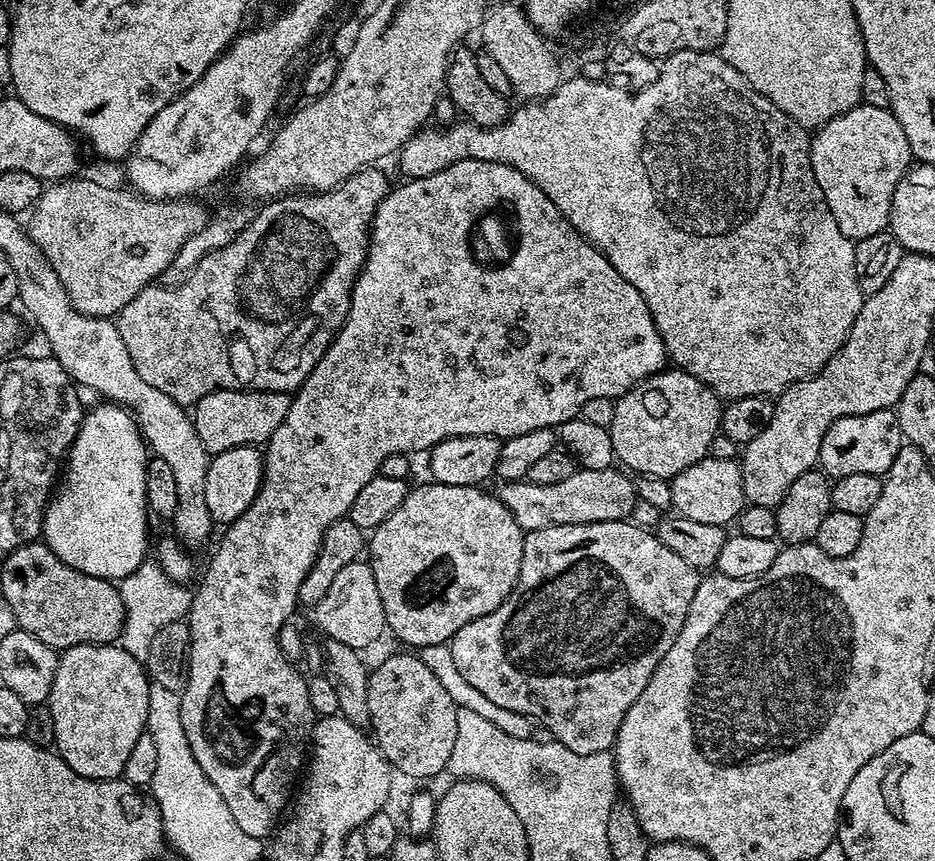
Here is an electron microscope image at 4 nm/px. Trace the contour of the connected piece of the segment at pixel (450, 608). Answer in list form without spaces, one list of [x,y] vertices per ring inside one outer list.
[[[427,482],[413,487],[402,506],[376,528],[371,529],[366,544],[367,555],[385,611],[387,631],[401,640],[401,645],[419,650],[435,644],[448,644],[462,626],[490,614],[512,592],[522,566],[525,531],[514,522],[499,495],[492,496],[483,487],[446,486]]]

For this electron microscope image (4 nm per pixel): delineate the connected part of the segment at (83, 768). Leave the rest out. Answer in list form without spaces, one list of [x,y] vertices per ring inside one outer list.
[[[119,643],[79,644],[63,649],[54,674],[54,686],[46,701],[54,714],[55,751],[78,774],[91,780],[123,777],[126,758],[148,727],[148,689],[145,665],[135,660]]]

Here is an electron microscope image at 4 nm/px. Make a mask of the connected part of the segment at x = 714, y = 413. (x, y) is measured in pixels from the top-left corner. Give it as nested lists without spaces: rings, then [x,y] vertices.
[[[672,366],[654,373],[653,376],[647,376],[616,400],[614,422],[610,422],[608,427],[608,434],[613,440],[615,459],[625,469],[628,467],[641,477],[652,477],[659,482],[671,481],[673,476],[686,470],[686,466],[694,466],[694,462],[703,460],[708,455],[710,442],[720,430],[721,411],[721,397],[689,372],[683,372],[682,369]]]

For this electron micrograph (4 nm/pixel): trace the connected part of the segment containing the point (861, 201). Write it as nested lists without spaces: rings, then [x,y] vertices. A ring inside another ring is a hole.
[[[859,104],[839,115],[838,118],[817,129],[811,137],[811,168],[822,188],[830,212],[842,234],[853,242],[887,229],[890,206],[898,182],[911,167],[912,151],[906,139],[906,132],[891,109]]]

